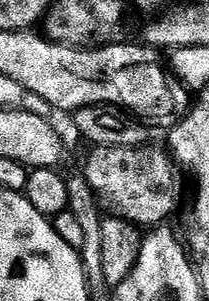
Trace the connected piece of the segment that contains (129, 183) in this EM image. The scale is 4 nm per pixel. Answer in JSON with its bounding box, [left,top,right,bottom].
[81,147,181,230]

